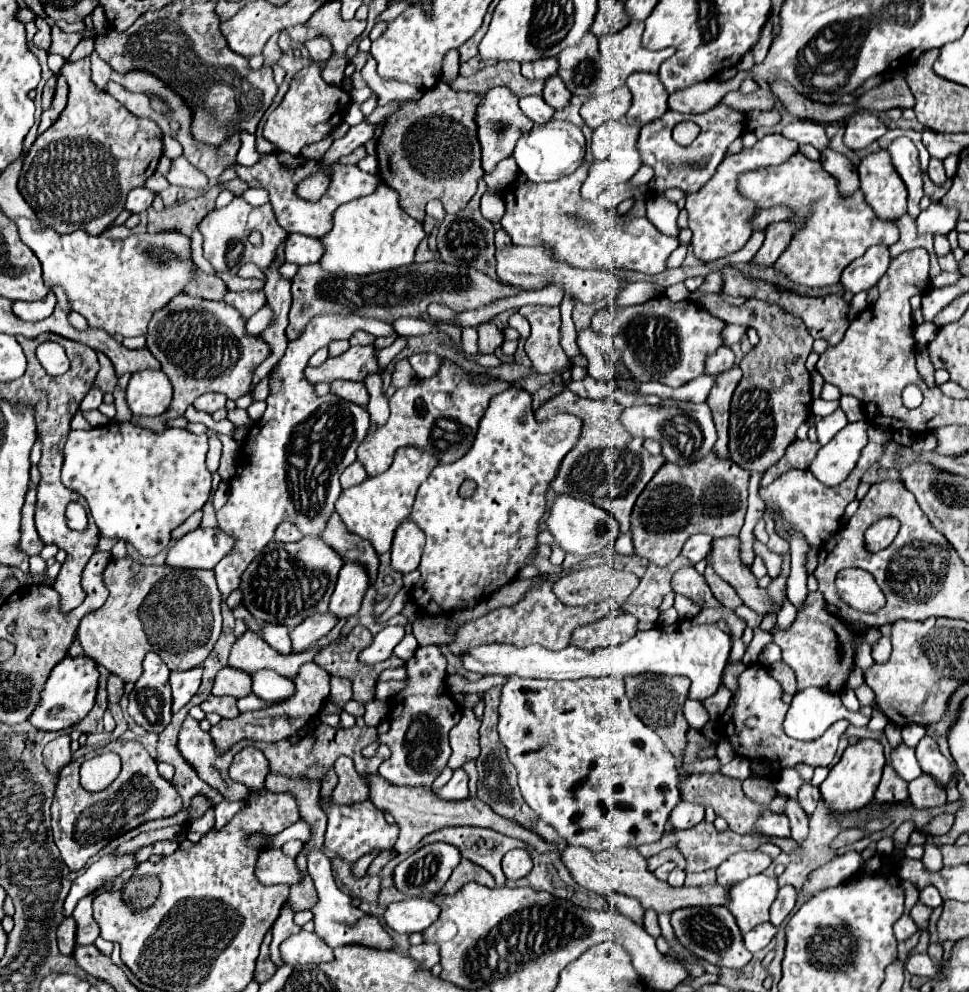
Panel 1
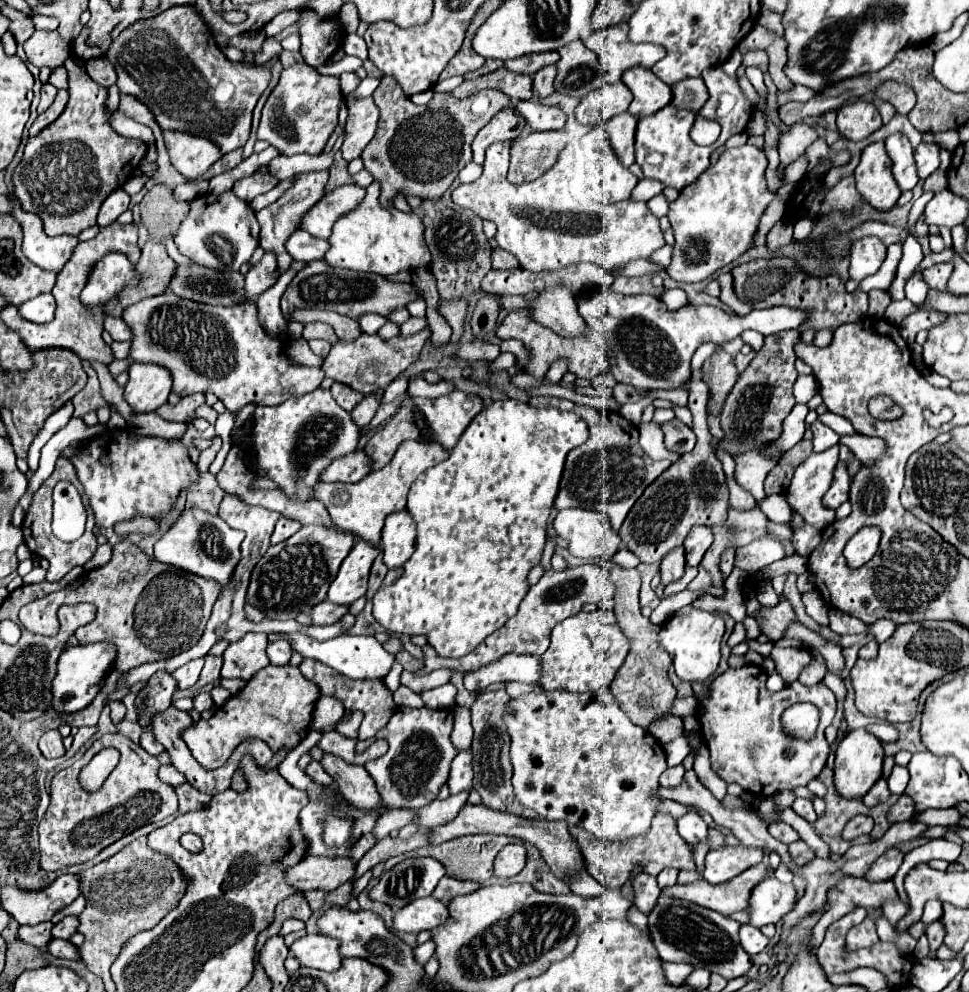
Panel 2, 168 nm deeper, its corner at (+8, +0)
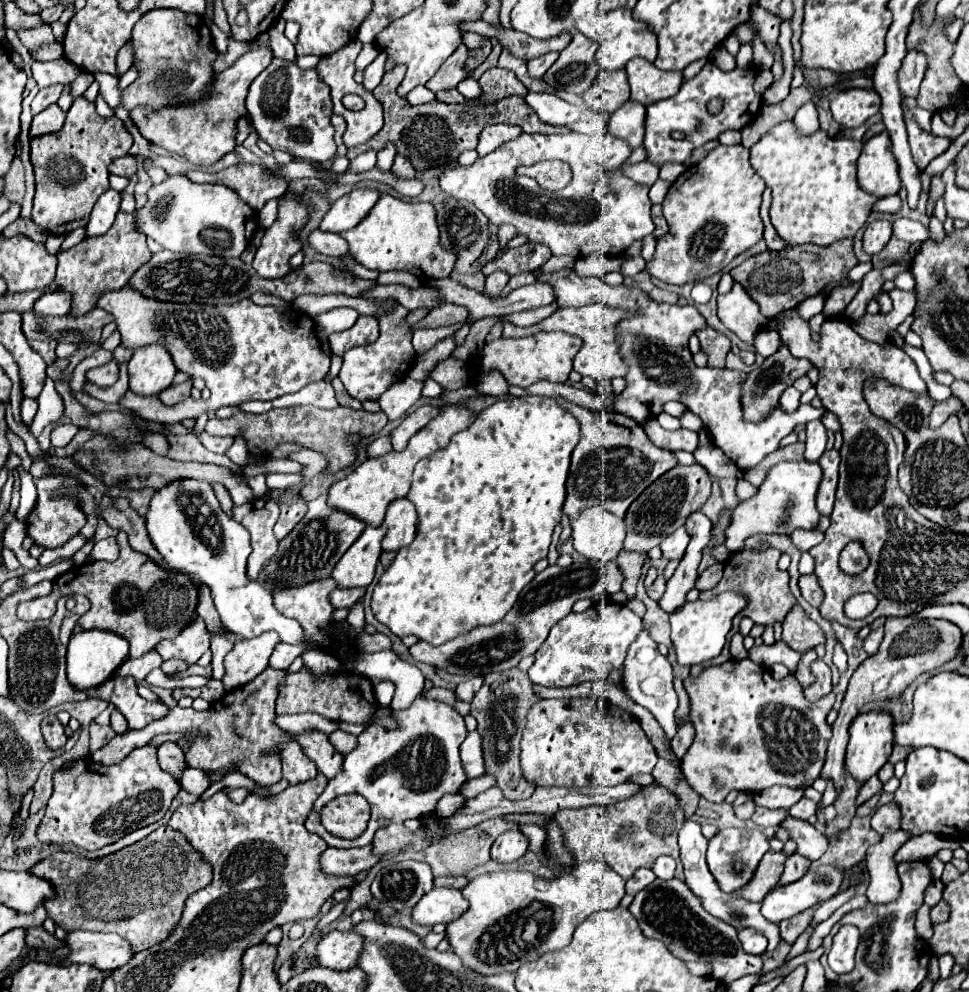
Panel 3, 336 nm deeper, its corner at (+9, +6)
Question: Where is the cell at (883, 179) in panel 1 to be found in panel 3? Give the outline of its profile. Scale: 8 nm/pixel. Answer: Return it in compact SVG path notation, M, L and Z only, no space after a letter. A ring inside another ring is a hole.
M886 131L870 137L858 159L858 185L878 197L896 195L900 191L898 165L892 155L892 141Z

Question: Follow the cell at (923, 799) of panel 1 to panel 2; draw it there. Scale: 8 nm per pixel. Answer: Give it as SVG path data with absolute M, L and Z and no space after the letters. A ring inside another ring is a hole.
M901 795L895 805L889 811L889 821L891 823L899 823L899 821L909 821L913 817L913 799L909 799L909 795Z

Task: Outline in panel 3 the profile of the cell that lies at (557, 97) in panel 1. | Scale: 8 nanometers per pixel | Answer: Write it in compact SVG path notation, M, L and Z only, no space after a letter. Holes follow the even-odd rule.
M546 53L546 55L540 55L540 57L534 57L530 59L526 65L528 65L528 75L534 77L534 79L542 79L542 75L548 71L548 67L556 61L558 53Z

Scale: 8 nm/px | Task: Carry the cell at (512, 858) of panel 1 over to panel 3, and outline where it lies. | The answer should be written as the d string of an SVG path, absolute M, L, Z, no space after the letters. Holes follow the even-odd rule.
M522 831L502 833L492 845L492 859L498 863L512 863L528 851L528 837Z

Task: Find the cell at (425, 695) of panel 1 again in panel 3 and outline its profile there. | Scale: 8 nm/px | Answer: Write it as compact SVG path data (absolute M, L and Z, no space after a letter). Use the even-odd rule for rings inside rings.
M418 697L412 707L394 711L394 717L398 719L400 729L386 731L378 725L368 725L368 729L358 735L358 747L344 755L344 769L328 781L326 791L316 799L306 823L312 833L320 835L328 843L328 847L362 847L372 843L376 829L386 823L428 817L436 811L436 803L444 795L458 793L466 781L466 773L460 761L460 745L468 731L464 727L464 717L456 713L452 705L428 697ZM346 793L358 793L366 797L372 807L366 831L354 841L332 837L320 825L320 809L328 801Z

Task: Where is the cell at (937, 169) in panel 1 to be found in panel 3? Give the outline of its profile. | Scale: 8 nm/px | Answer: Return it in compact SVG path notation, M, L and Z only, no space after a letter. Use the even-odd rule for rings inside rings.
M904 109L904 123L906 123L906 131L908 131L908 143L912 149L912 157L914 157L914 163L918 169L926 169L926 165L932 159L936 159L950 147L950 139L936 137L932 133L922 131L920 125L916 123L916 119L912 117L912 113L908 113L908 109Z

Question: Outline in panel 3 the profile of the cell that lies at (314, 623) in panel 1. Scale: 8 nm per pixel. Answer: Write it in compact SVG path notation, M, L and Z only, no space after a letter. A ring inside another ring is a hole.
M334 589L330 595L330 603L334 607L352 607L356 601L364 597L366 589Z

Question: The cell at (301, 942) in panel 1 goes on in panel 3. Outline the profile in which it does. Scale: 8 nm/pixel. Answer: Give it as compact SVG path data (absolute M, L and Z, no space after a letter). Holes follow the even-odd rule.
M328 931L316 947L316 957L322 967L348 971L358 965L362 953L362 937L356 931Z

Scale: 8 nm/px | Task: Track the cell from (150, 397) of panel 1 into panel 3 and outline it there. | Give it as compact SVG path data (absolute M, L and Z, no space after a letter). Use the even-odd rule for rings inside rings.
M160 343L140 347L128 361L130 389L142 397L160 395L172 385L176 371L172 355Z

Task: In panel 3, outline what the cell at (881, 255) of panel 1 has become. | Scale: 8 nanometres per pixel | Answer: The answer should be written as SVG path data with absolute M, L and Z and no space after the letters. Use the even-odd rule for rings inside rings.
M872 221L866 225L864 231L864 251L868 255L874 255L882 251L882 247L892 237L892 223L890 221Z

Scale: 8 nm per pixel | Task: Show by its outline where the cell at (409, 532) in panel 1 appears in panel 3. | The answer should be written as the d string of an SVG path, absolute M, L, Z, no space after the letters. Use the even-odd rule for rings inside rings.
M396 499L390 503L386 511L384 525L388 527L386 537L382 541L384 551L398 551L414 541L418 515L414 505L408 499Z

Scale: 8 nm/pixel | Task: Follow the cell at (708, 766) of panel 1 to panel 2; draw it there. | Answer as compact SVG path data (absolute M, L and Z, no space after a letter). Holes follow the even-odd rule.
M675 765L675 767L669 767L665 771L665 775L661 775L661 785L667 787L667 789L675 789L681 785L683 781L683 765Z

